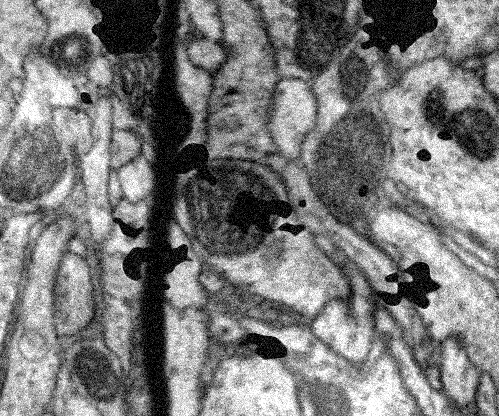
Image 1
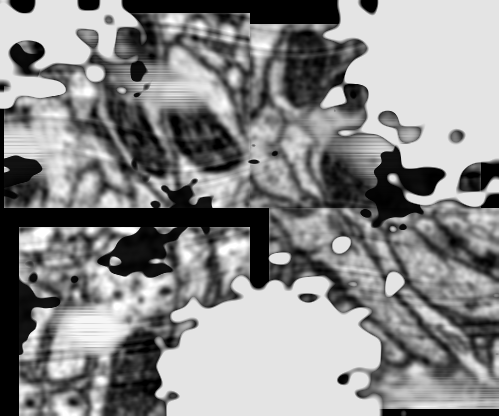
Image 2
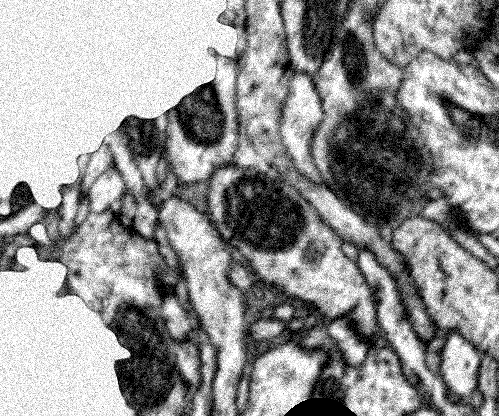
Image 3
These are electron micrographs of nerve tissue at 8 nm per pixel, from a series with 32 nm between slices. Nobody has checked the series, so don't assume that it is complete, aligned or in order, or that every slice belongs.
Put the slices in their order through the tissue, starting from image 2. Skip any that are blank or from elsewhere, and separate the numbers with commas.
2, 3, 1

